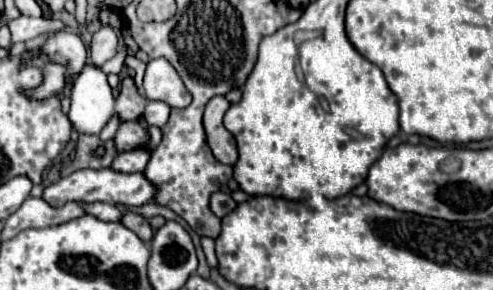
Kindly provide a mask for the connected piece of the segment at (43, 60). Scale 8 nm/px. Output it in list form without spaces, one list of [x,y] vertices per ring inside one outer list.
[[[42,51],[38,53],[28,53],[28,59],[22,63],[22,67],[38,67],[44,75],[42,83],[38,87],[32,87],[32,89],[20,89],[28,99],[34,99],[34,101],[48,101],[52,97],[60,97],[66,89],[66,75],[64,71],[68,69],[68,65],[60,65],[60,63],[54,63],[50,61],[50,57]]]

